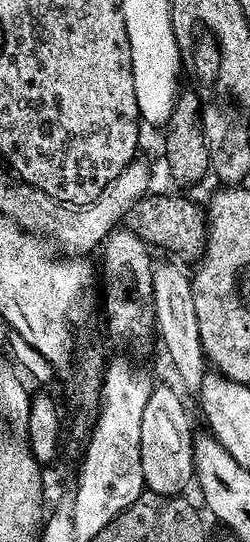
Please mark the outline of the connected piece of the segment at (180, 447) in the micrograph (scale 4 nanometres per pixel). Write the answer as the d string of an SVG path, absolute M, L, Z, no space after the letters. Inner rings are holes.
M154 385L147 400L147 408L143 408L141 425L141 467L145 490L156 494L184 495L189 482L191 486L195 478L194 441L194 437L189 436L189 418L185 415L185 406L180 396L169 386Z

